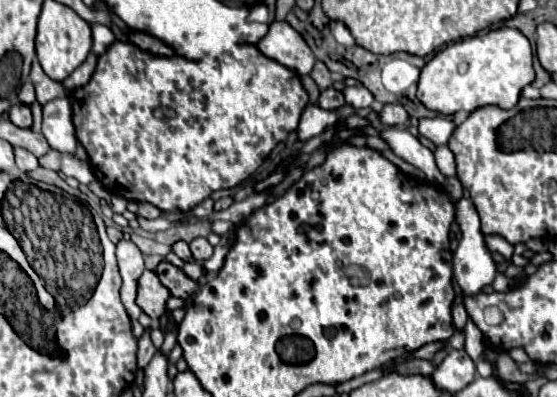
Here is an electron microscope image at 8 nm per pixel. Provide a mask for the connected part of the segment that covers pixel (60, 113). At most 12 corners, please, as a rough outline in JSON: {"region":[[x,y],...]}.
{"region":[[66,97],[44,105],[42,133],[52,149],[74,153]]}

